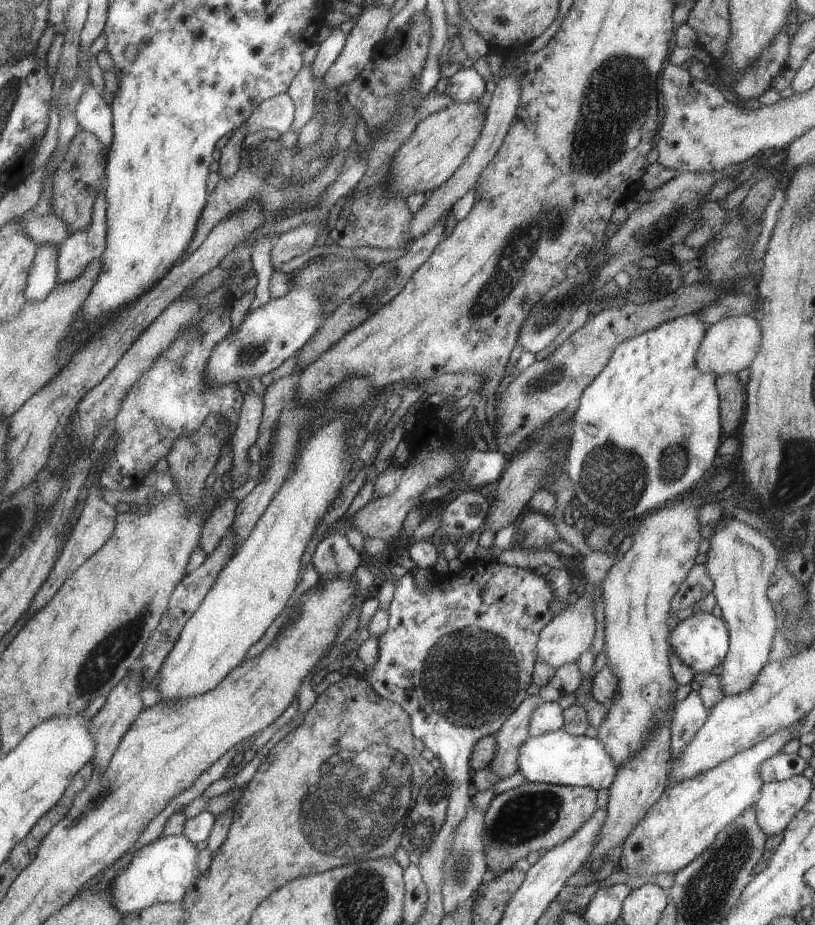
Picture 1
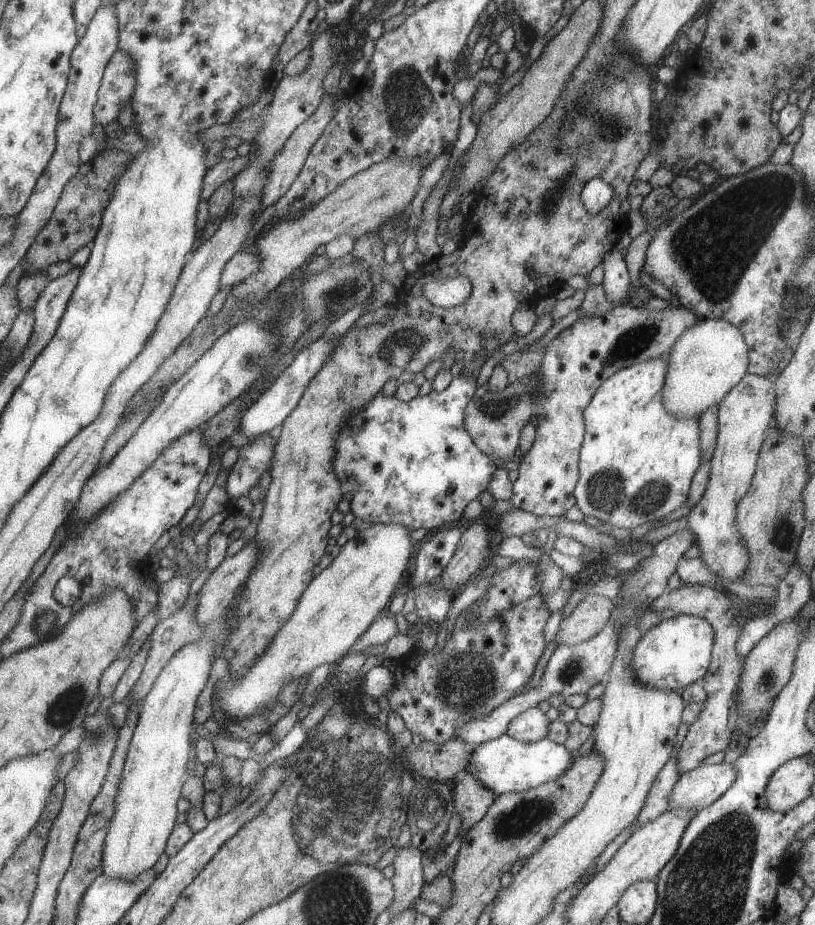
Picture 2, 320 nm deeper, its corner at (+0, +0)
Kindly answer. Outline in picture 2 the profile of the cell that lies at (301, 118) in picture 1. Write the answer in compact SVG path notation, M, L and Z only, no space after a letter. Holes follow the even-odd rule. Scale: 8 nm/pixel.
M255 143L251 145L251 151L246 156L238 155L231 161L222 159L208 170L205 174L204 185L202 185L202 200L208 201L217 188L233 179L249 163L254 151Z

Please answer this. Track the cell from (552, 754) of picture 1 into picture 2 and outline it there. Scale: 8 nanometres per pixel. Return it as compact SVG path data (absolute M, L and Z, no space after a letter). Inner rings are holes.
M504 733L475 747L465 770L496 796L523 793L560 776L573 764L575 756L576 753L568 752L564 745L553 743L548 738L525 743Z

